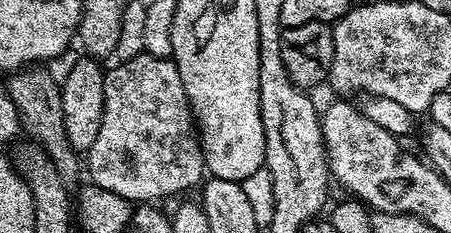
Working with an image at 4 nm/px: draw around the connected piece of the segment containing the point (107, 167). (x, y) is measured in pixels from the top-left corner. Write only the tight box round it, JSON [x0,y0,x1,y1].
[88,52,204,204]

